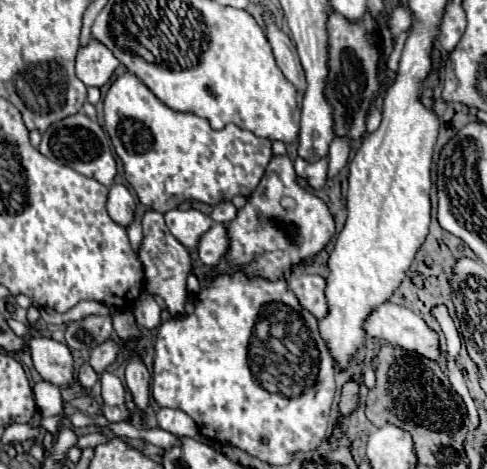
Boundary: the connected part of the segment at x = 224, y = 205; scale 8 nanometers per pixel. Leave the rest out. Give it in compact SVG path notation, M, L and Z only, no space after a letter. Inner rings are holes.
M222 200L212 208L212 220L214 222L228 224L230 220L234 220L234 216L236 216L236 208L234 208L234 204L230 200Z

